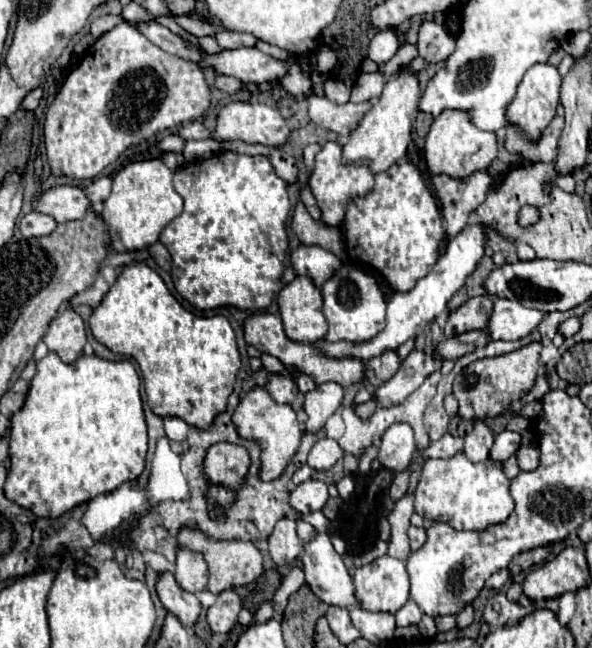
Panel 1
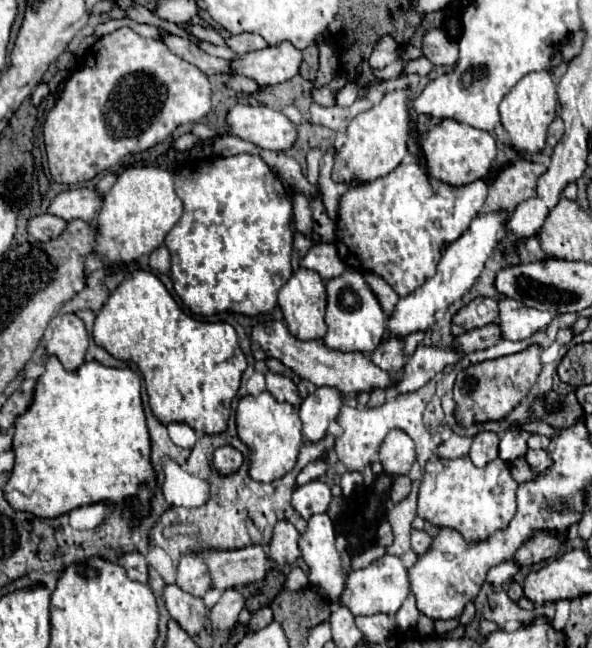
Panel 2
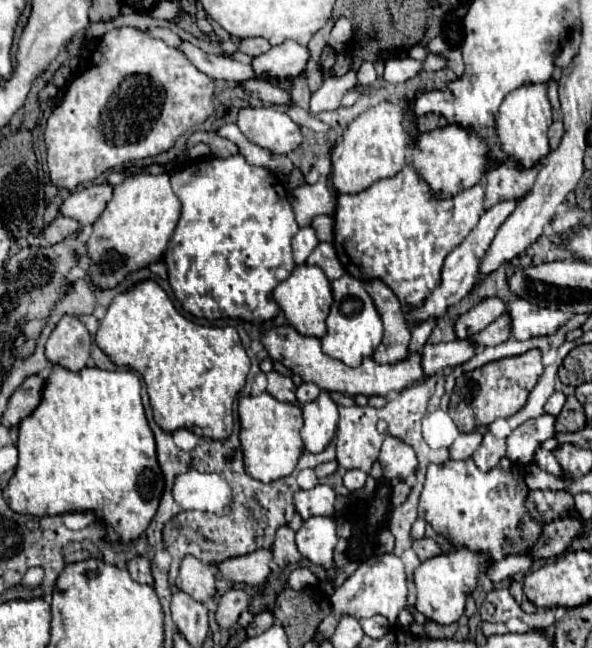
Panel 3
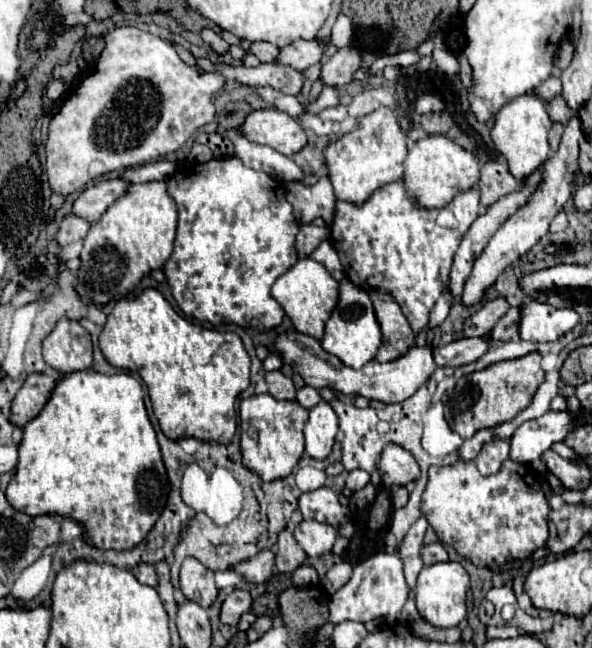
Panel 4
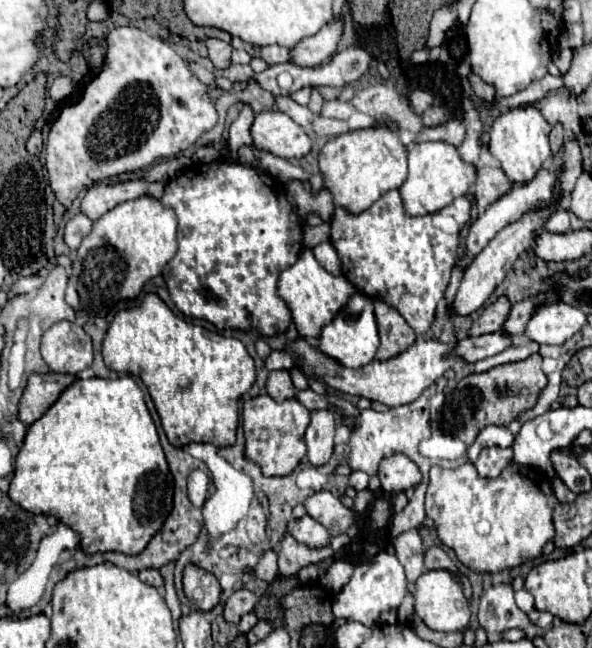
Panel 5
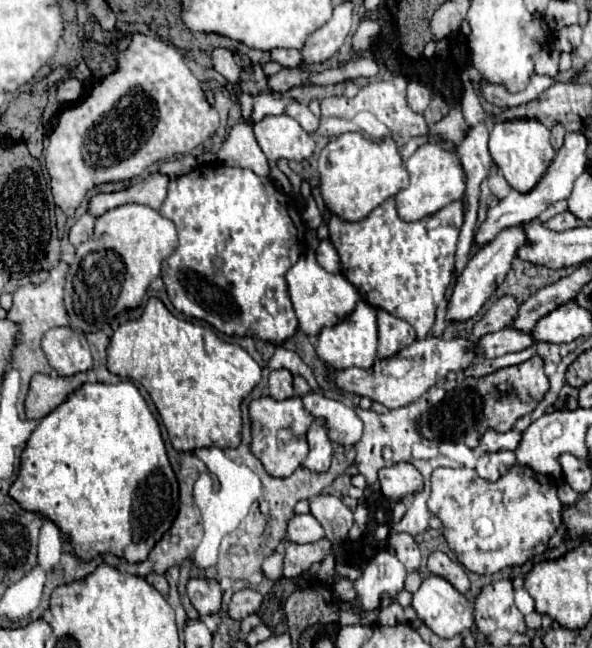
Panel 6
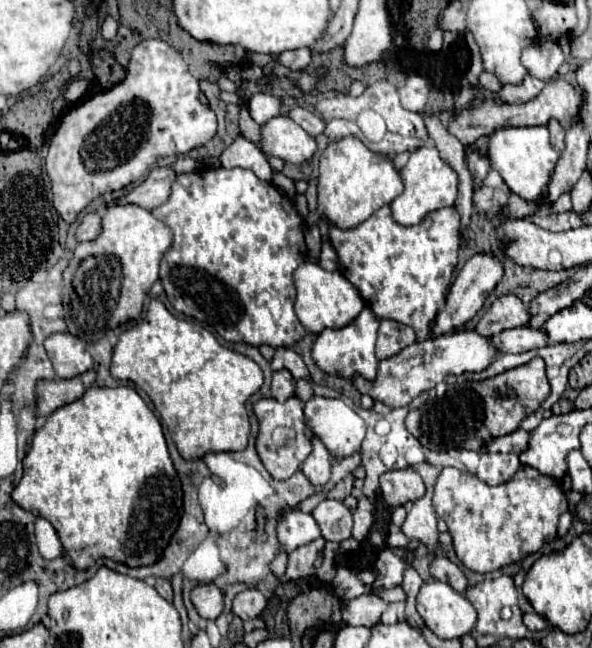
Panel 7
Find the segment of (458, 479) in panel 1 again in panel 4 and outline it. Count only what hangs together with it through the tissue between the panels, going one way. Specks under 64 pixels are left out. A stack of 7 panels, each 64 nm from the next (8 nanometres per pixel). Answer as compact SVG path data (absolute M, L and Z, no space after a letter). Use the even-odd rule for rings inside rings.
M464 460L454 466L430 466L428 484L422 494L422 514L442 544L452 546L476 568L488 570L532 558L550 534L550 496L542 486L540 474L512 460L506 460L492 476L482 476L474 462Z

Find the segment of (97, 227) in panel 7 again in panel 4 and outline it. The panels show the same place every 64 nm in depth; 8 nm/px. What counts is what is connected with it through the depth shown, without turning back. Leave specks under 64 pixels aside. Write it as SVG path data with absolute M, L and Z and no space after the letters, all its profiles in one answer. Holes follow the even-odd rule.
M66 216L62 220L60 230L58 230L60 246L68 246L68 244L74 244L74 242L82 240L88 234L88 228L90 228L88 220L84 220L80 216Z

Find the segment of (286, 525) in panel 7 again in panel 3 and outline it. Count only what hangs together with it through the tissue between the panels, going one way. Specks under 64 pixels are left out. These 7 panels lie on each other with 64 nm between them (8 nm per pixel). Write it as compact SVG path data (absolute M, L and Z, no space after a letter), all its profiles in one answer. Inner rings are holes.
M308 518L296 532L296 544L304 558L322 568L332 566L332 552L338 542L336 524L330 518Z

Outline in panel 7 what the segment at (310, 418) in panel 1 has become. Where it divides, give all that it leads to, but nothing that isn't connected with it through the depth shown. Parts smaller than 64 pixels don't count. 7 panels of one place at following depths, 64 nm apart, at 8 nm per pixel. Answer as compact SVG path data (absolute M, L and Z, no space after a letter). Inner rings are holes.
M312 438L314 450L304 460L302 472L314 486L324 486L330 480L330 454L318 438Z

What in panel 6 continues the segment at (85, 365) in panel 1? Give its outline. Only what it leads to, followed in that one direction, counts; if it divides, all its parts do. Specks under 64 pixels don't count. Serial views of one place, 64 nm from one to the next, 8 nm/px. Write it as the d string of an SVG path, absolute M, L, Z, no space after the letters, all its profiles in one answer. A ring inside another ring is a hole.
M88 382L52 410L26 442L20 458L20 476L10 486L10 496L24 510L52 520L68 538L72 554L80 562L100 554L144 562L178 516L178 480L168 462L158 420L132 382Z

